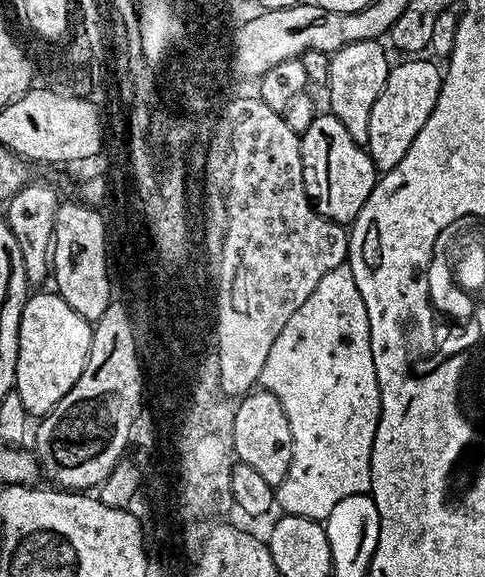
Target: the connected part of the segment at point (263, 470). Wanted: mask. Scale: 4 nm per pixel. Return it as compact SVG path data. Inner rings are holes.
M252 391L236 404L235 411L233 447L237 460L241 463L249 463L249 467L255 468L265 478L265 483L269 483L272 487L277 487L289 475L289 463L293 459L293 431L289 427L285 407L281 407L277 395L266 391Z

